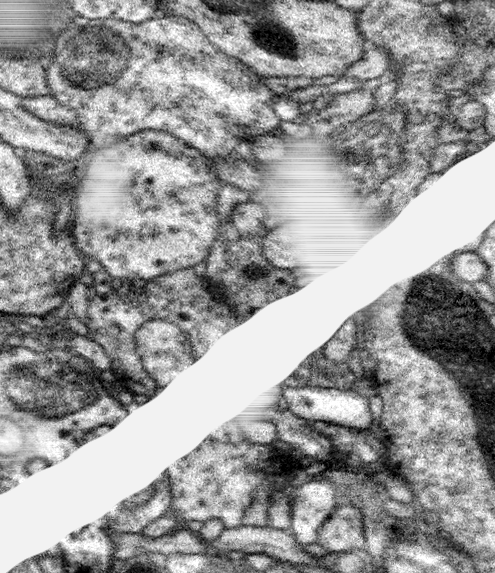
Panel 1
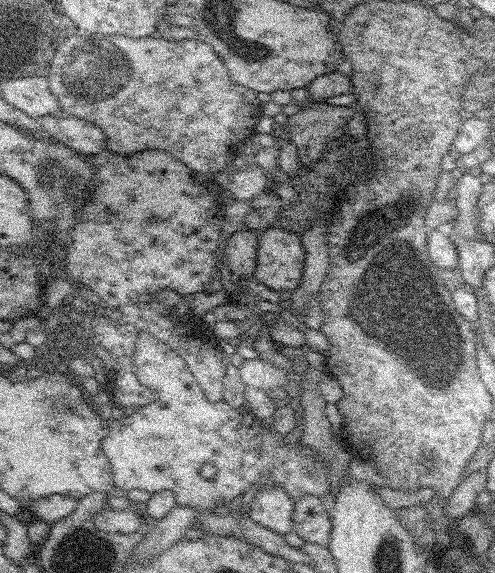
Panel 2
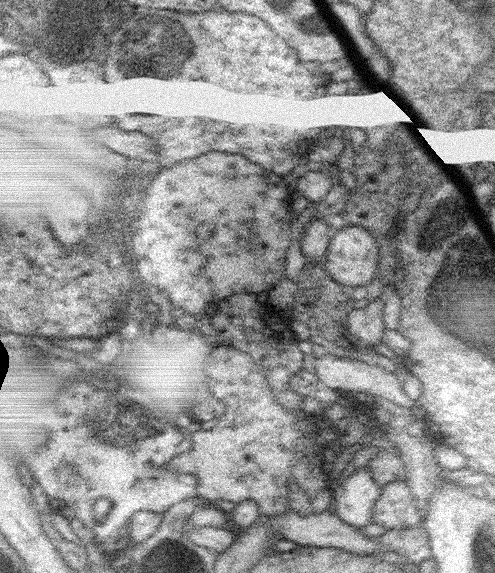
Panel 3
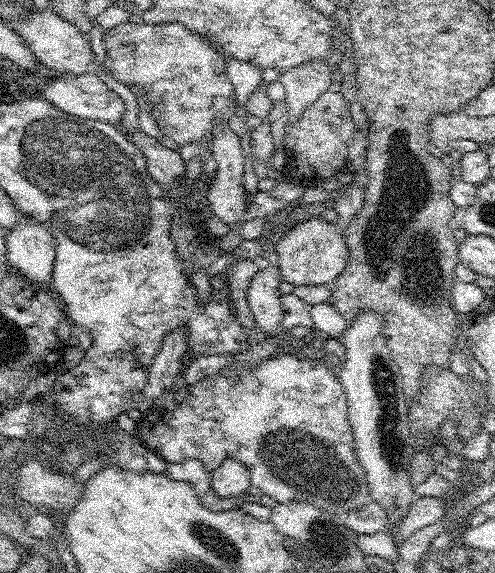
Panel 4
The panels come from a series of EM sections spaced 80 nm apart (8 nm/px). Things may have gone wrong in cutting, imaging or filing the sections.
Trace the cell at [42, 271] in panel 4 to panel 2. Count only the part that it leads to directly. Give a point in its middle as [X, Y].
[4, 202]

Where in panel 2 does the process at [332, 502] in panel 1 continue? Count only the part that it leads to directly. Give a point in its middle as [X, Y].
[273, 509]

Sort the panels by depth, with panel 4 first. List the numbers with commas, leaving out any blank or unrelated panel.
4, 2, 3, 1

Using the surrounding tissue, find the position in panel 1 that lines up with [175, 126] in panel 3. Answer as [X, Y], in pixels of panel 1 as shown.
[111, 101]

